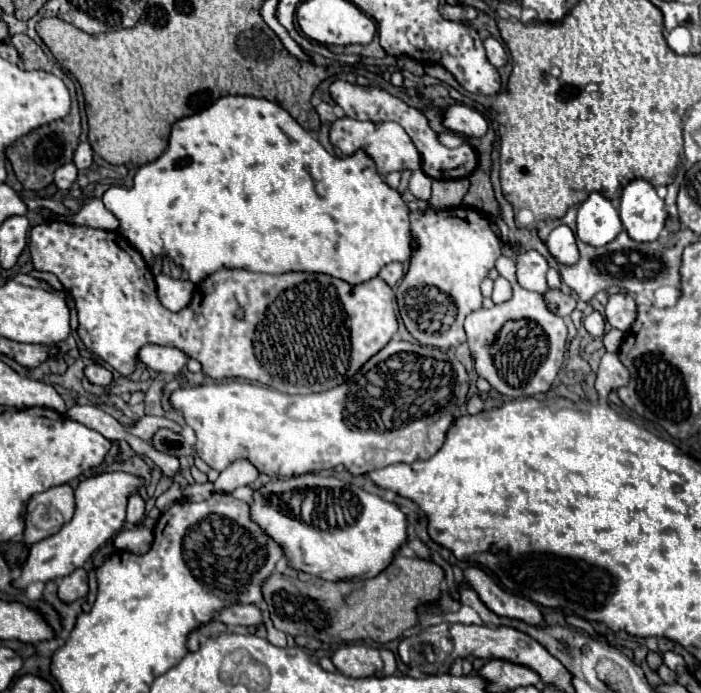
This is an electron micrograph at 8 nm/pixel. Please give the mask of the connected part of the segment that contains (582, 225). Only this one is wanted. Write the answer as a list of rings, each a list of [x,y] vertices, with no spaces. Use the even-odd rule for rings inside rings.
[[[592,192],[580,206],[576,218],[576,236],[590,246],[606,246],[618,232],[622,222],[618,210],[598,192]]]

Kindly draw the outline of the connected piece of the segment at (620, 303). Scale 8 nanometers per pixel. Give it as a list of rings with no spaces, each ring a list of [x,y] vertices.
[[[614,294],[606,304],[606,320],[612,328],[622,332],[630,330],[636,320],[636,302],[628,294]]]

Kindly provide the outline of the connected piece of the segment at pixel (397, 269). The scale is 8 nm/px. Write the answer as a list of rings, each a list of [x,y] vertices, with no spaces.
[[[390,262],[380,270],[380,278],[386,280],[392,288],[396,288],[396,284],[402,280],[404,276],[404,266],[400,262]]]

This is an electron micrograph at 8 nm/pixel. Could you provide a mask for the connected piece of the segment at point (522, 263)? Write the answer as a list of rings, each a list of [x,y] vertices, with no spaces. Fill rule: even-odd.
[[[524,250],[516,254],[516,278],[522,288],[544,294],[548,290],[546,272],[548,272],[548,262],[536,250]]]

